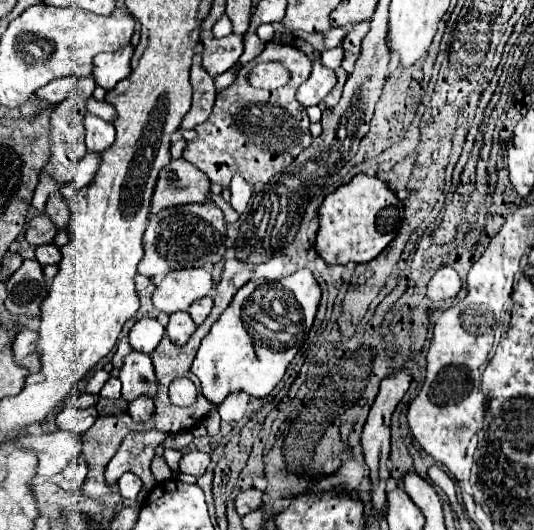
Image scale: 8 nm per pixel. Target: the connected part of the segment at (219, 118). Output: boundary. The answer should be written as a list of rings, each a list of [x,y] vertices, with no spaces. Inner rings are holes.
[[[267,42],[265,50],[251,62],[237,68],[235,82],[217,94],[211,116],[195,128],[197,136],[183,148],[183,158],[195,164],[215,184],[229,186],[233,174],[241,174],[251,186],[267,184],[275,174],[281,174],[297,156],[311,144],[309,118],[305,108],[295,100],[297,88],[309,78],[313,64],[295,46]],[[279,60],[289,72],[291,80],[279,90],[257,90],[249,86],[247,74],[257,62]]]

